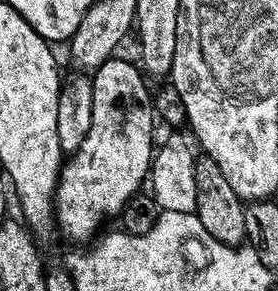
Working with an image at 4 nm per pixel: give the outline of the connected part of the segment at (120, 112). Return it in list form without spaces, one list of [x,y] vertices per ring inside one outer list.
[[[112,57],[106,59],[100,67],[93,73],[91,84],[93,85],[93,125],[89,125],[89,137],[85,137],[85,141],[81,141],[79,150],[74,152],[62,164],[59,173],[59,183],[55,186],[55,218],[57,220],[57,227],[60,232],[64,231],[71,239],[76,239],[76,244],[83,245],[86,239],[94,240],[96,236],[100,234],[99,223],[106,221],[110,215],[118,216],[122,212],[123,208],[126,207],[128,201],[137,194],[140,190],[139,187],[144,186],[145,180],[148,178],[151,169],[151,160],[153,158],[153,143],[151,147],[151,130],[154,129],[155,123],[157,124],[157,115],[153,110],[153,95],[152,92],[147,92],[148,80],[145,78],[144,72],[140,70],[134,62],[130,63],[127,59],[119,59],[120,57]]]

